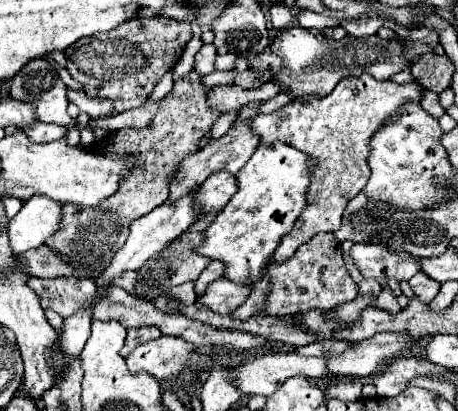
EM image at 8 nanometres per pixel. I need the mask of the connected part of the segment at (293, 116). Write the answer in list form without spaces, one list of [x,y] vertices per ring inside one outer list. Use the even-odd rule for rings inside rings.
[[[363,74],[359,78],[341,80],[325,98],[311,96],[307,100],[293,100],[281,110],[273,114],[259,114],[253,120],[253,130],[261,136],[261,142],[271,144],[275,140],[283,140],[303,150],[307,156],[311,154],[311,158],[317,158],[317,170],[313,172],[307,192],[307,210],[303,210],[295,222],[291,234],[281,240],[275,250],[275,262],[289,260],[297,248],[315,234],[339,230],[349,200],[367,182],[367,158],[373,134],[391,118],[399,116],[405,104],[419,104],[423,94],[425,88],[417,82],[397,84],[393,80],[375,80],[373,76]]]

